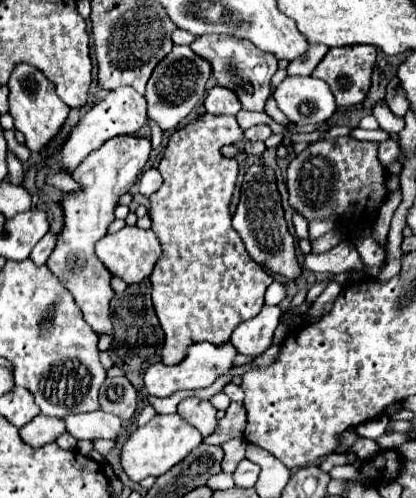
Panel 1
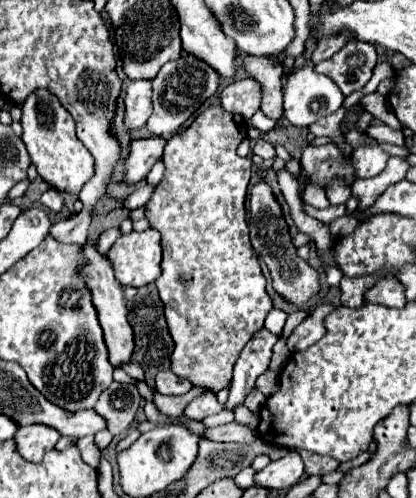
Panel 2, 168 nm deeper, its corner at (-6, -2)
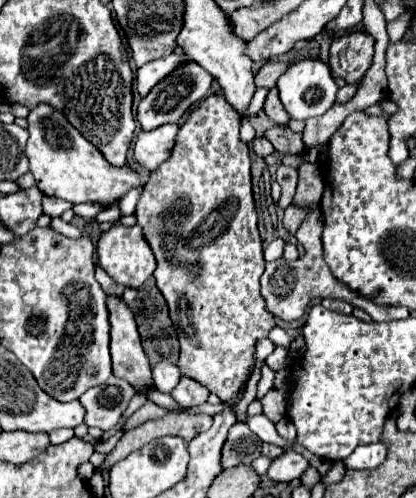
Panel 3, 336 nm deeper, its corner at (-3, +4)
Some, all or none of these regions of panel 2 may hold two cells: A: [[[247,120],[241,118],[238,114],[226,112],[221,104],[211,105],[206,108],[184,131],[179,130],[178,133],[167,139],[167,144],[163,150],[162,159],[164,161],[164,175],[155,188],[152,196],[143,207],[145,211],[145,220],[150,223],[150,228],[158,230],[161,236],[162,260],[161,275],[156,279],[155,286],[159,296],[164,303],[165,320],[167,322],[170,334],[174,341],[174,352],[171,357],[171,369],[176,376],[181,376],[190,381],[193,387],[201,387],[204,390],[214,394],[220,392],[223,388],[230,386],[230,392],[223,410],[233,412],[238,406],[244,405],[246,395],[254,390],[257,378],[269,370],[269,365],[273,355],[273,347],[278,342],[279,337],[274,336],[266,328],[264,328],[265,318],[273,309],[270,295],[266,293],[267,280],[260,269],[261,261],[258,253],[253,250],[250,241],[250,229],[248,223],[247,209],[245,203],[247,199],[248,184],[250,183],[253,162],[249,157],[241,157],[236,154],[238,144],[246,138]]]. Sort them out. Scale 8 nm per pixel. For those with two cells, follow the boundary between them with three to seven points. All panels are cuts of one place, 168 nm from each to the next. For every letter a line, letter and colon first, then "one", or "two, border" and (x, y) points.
A: two, border (264, 328), (257, 331), (241, 349), (233, 365), (230, 386)

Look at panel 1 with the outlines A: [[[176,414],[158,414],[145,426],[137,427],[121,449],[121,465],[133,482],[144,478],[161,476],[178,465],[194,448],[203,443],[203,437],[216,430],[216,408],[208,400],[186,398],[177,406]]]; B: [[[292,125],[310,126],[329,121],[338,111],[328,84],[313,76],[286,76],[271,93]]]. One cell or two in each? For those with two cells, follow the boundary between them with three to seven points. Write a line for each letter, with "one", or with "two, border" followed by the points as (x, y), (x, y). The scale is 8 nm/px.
A: two, border (176, 413), (191, 423), (200, 432), (202, 437)
B: one

